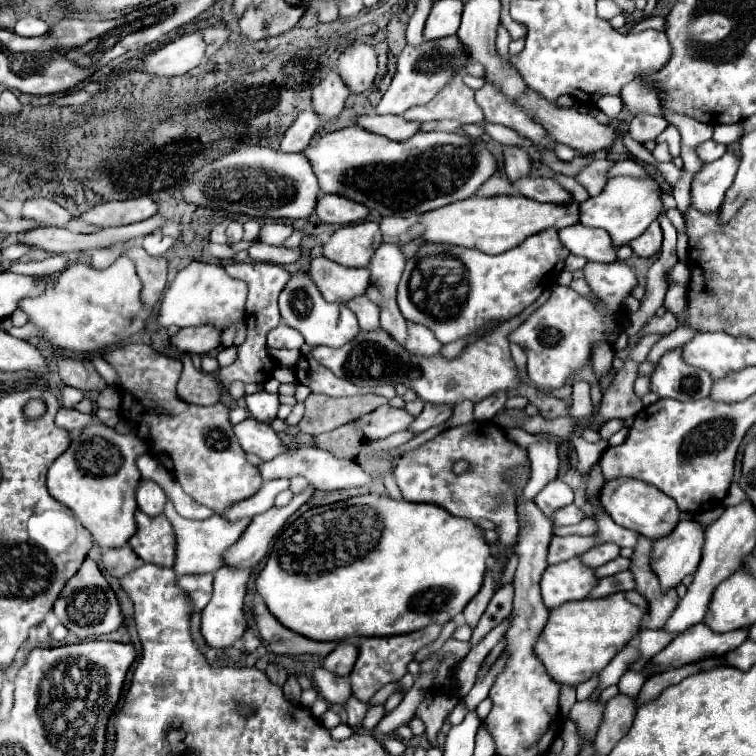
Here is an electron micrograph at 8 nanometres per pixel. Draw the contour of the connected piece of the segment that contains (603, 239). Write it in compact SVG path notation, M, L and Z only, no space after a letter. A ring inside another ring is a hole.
M583 224L567 226L559 230L561 244L575 256L583 256L591 262L615 262L615 248L611 246L609 234L601 228L589 228Z

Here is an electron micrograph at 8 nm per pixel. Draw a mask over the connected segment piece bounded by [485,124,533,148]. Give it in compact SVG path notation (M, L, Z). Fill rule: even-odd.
M485 124L485 132L487 132L495 142L499 142L501 146L521 146L521 148L533 146L533 142L527 142L525 136L521 136L519 132L515 132L513 128L507 128L507 126Z

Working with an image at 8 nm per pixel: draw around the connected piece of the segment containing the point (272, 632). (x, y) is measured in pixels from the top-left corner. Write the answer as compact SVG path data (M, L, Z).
M255 594L255 606L253 612L257 616L257 628L261 638L265 640L267 648L273 650L275 654L317 654L317 656L327 656L329 652L335 650L339 642L317 642L309 640L289 628L285 628L275 616L267 610L265 602Z

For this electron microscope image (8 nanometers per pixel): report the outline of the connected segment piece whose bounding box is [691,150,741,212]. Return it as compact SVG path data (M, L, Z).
M727 150L719 160L703 166L701 174L697 174L691 182L693 204L699 210L713 212L721 208L725 192L737 174L739 162L739 156L733 150Z

